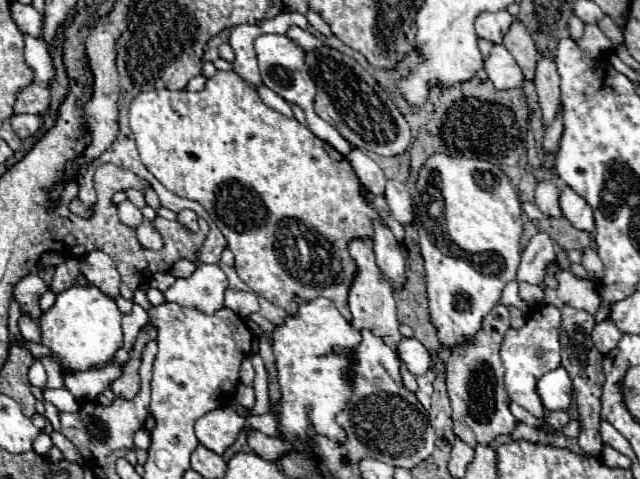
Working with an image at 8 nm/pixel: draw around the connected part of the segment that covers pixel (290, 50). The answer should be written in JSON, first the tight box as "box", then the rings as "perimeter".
{"box":[255,35,339,145],"perimeter":[[[259,35],[255,39],[255,51],[257,51],[257,59],[259,59],[259,69],[261,69],[261,79],[263,83],[273,89],[277,95],[281,95],[285,101],[295,103],[305,111],[307,117],[307,127],[313,131],[319,139],[327,141],[329,145],[335,145],[339,135],[337,131],[317,116],[313,109],[313,97],[315,97],[315,81],[309,73],[309,67],[305,65],[305,49],[299,47],[297,43],[293,43],[287,35]]]}

